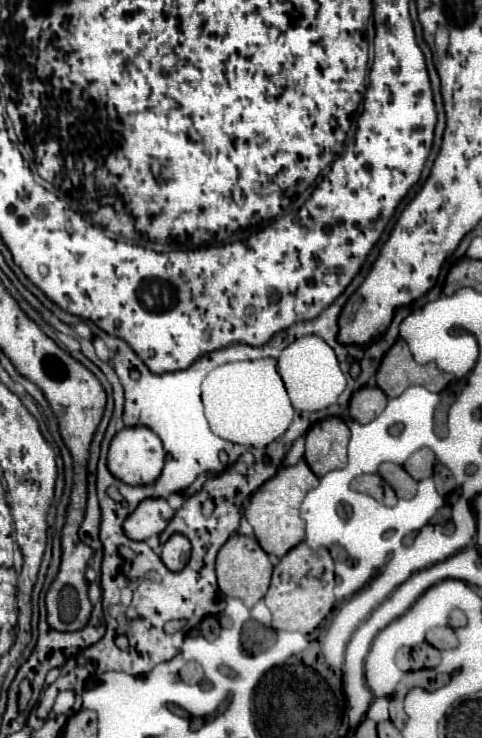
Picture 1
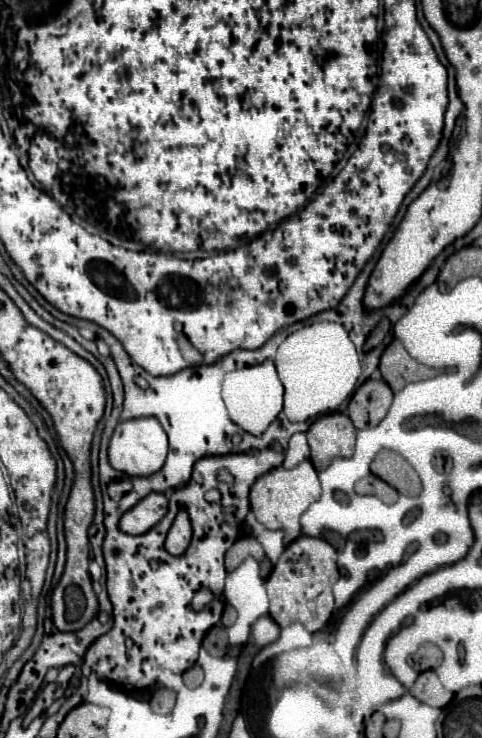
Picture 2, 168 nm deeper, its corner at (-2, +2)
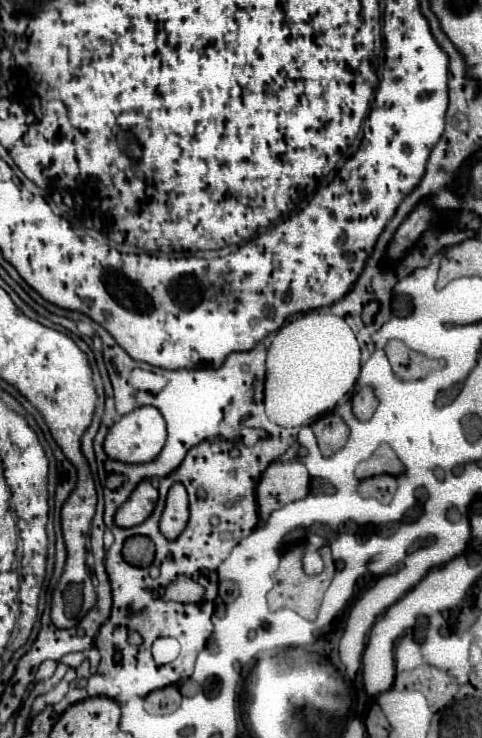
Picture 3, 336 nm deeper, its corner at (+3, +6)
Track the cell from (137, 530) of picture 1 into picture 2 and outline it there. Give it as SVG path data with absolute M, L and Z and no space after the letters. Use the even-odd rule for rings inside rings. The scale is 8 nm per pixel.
M151 492L145 496L135 508L123 514L119 528L127 534L145 534L149 532L163 516L167 514L167 498L165 494Z

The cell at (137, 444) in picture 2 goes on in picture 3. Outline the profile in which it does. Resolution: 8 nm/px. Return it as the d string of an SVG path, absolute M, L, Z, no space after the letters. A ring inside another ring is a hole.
M140 406L116 420L112 428L108 430L108 436L104 440L104 450L112 460L120 460L126 464L144 464L152 462L166 442L166 424L158 408L154 406Z

